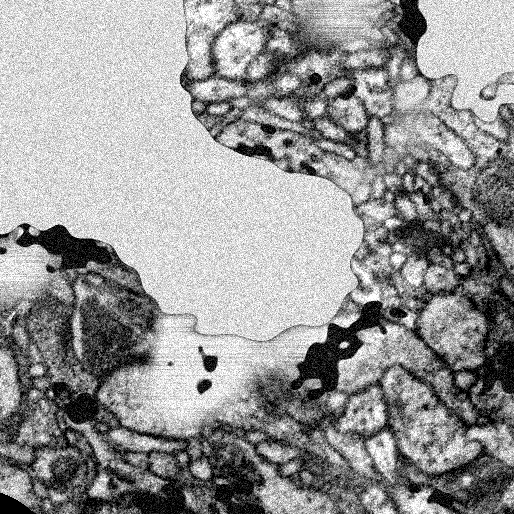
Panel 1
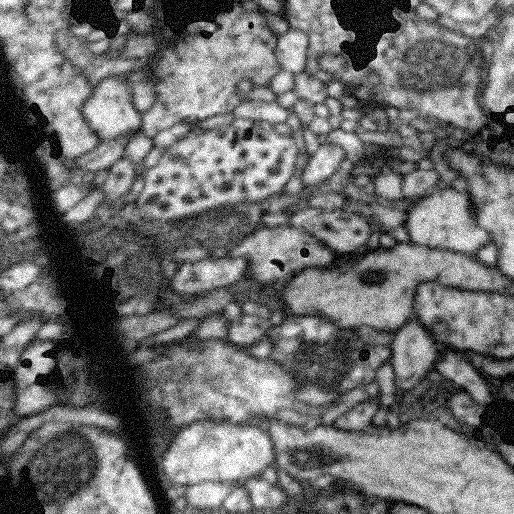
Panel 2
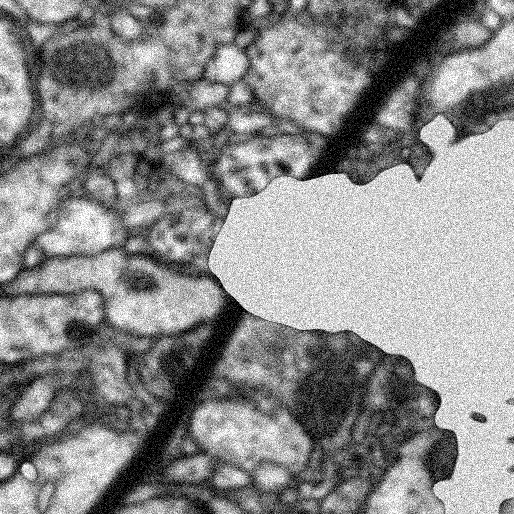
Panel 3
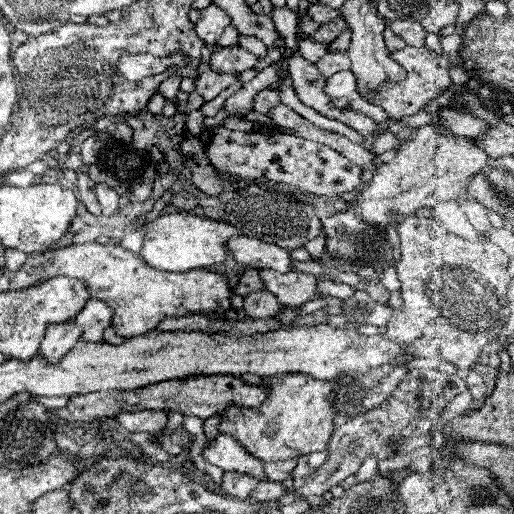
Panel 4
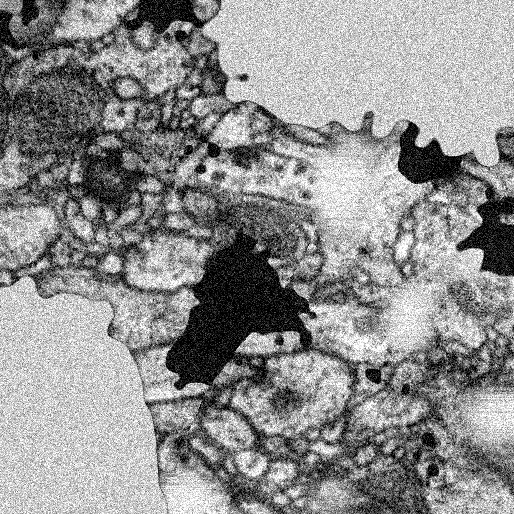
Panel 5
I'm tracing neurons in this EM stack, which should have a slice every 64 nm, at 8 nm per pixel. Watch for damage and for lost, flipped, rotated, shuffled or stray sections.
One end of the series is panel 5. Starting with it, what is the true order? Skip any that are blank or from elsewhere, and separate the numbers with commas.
5, 4, 1, 2, 3

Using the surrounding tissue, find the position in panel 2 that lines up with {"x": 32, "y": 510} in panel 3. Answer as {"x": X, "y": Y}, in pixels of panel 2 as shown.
{"x": 492, "y": 499}

